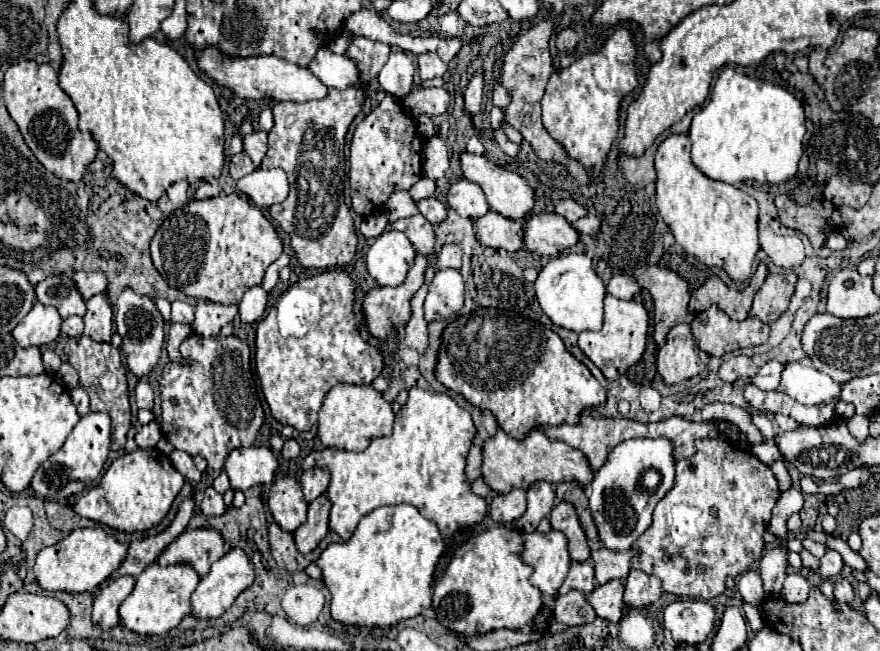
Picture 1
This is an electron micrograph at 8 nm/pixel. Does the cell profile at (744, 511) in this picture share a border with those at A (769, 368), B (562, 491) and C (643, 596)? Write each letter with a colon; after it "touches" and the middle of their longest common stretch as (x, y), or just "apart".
A: apart
B: apart
C: touches (651, 575)

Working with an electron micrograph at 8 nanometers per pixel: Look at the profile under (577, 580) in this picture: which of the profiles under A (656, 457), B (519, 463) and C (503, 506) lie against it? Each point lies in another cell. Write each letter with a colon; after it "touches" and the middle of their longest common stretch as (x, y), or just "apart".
A: apart
B: apart
C: apart

